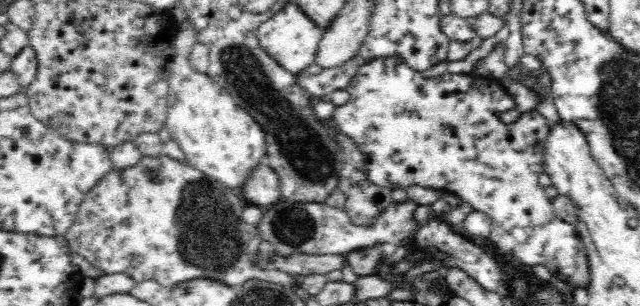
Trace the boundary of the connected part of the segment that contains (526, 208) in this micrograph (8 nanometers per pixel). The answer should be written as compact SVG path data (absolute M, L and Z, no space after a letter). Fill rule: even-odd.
M382 57L364 63L359 68L358 73L353 76L351 84L346 89L350 93L350 101L345 106L336 107L333 119L337 124L336 130L352 139L356 143L356 147L364 154L363 167L371 183L383 187L384 190L394 188L406 190L409 186L423 186L424 188L441 189L443 192L458 195L462 201L473 206L474 210L482 211L490 217L492 221L492 230L489 234L490 242L496 246L498 253L504 256L512 254L514 258L520 258L527 266L534 267L541 264L548 268L553 276L570 283L574 290L577 288L588 290L591 283L589 260L580 232L578 232L575 224L564 222L556 216L552 199L548 198L544 187L538 182L540 174L544 173L544 140L546 140L548 130L550 130L550 121L546 117L537 111L527 111L520 114L520 117L514 122L506 124L500 119L500 116L502 116L502 113L516 108L516 102L510 93L506 92L502 85L498 83L497 78L475 74L463 75L462 73L449 73L448 71L442 75L424 77L420 71L410 68L398 57Z

